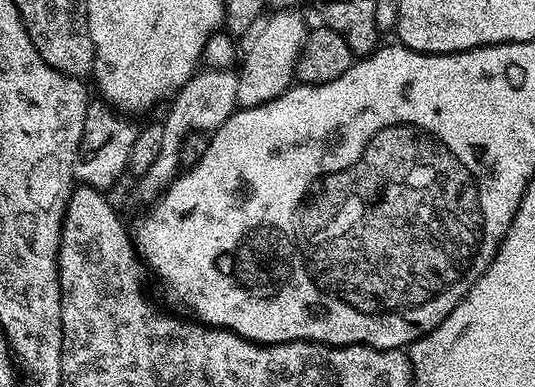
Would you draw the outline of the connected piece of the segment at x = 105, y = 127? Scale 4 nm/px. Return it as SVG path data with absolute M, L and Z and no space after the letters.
M103 101L89 102L86 109L86 125L80 142L80 155L72 166L72 173L77 184L92 187L100 192L107 192L124 175L128 162L132 159L132 150L136 147L136 127L131 118L113 109Z

